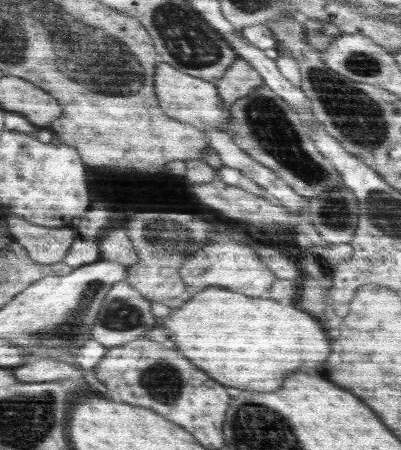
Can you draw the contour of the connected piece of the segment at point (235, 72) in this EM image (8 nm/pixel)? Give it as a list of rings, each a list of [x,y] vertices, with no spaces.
[[[237,58],[234,64],[227,68],[222,78],[215,82],[220,98],[228,106],[243,96],[248,96],[263,84],[264,79],[256,69],[242,58]]]

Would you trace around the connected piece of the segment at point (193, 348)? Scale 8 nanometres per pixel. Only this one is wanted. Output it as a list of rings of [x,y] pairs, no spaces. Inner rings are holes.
[[[210,287],[172,309],[166,318],[156,318],[156,322],[168,328],[176,348],[200,370],[212,376],[220,384],[228,384],[240,390],[258,390],[258,392],[274,392],[282,386],[282,380],[292,370],[300,370],[304,364],[312,368],[320,368],[322,362],[328,360],[332,352],[330,342],[320,326],[320,322],[306,312],[300,312],[290,306],[282,306],[270,298],[254,298],[244,296],[235,291],[220,287]]]

